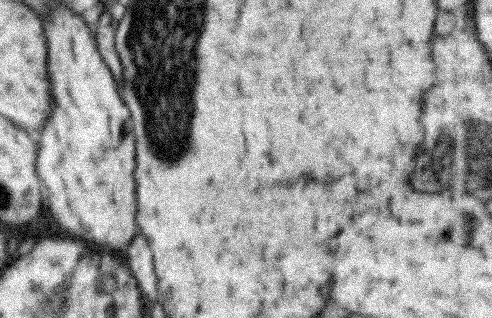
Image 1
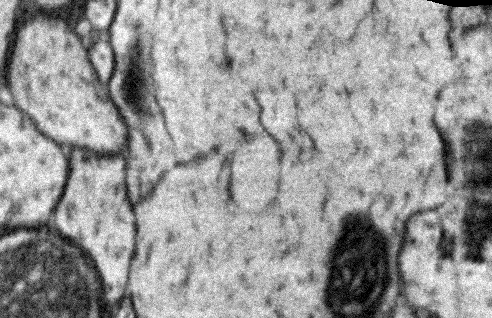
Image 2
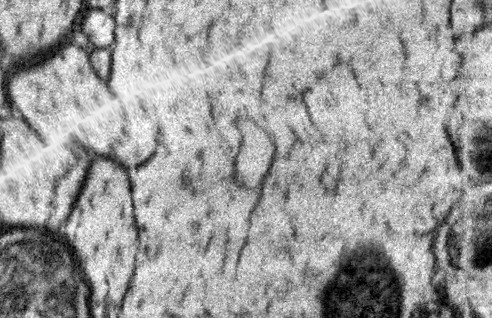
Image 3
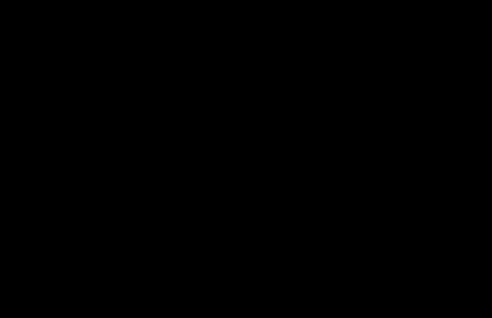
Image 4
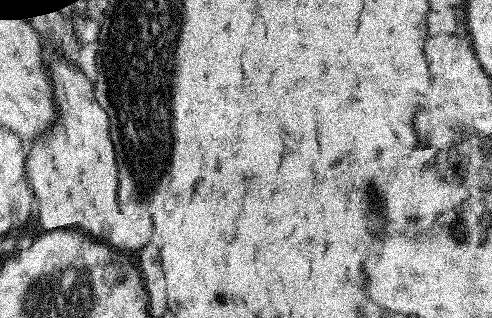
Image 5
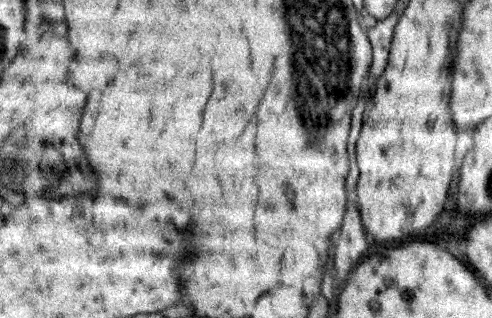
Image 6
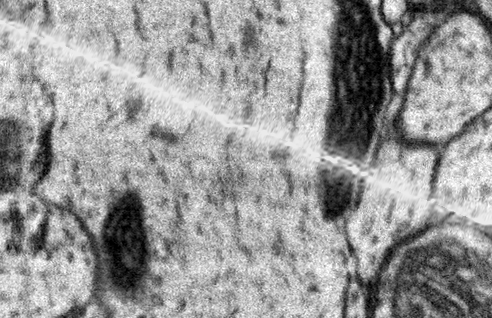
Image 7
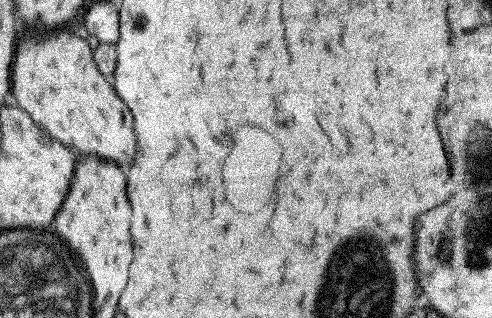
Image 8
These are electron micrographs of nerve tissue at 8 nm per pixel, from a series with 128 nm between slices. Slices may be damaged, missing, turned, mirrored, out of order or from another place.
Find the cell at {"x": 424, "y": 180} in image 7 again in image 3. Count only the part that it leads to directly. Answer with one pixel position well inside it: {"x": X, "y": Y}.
{"x": 104, "y": 237}

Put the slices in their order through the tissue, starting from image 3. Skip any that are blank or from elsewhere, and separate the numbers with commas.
3, 8, 2, 7, 5, 1, 6

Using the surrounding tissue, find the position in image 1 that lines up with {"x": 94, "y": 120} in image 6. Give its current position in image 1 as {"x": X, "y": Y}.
{"x": 397, "y": 120}

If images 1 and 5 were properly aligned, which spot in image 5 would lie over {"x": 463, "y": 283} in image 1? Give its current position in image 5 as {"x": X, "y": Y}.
{"x": 478, "y": 278}

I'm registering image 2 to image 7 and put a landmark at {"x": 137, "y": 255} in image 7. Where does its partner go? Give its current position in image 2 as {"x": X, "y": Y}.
{"x": 348, "y": 258}

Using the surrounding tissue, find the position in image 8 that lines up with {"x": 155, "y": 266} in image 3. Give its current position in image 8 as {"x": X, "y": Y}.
{"x": 147, "y": 270}

